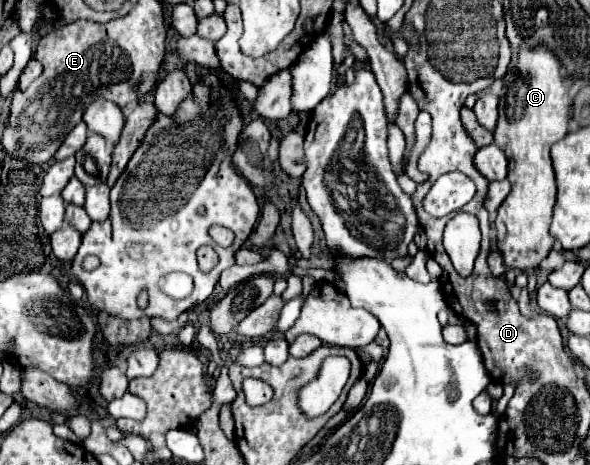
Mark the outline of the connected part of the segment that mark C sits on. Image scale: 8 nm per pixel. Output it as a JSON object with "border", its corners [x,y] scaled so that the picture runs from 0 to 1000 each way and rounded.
{"border":[[[925,101],[912,105],[881,105],[878,110],[878,157],[871,166],[858,166],[858,200],[847,209],[847,252],[837,282],[837,308],[858,329],[861,338],[861,389],[868,398],[864,424],[847,441],[841,467],[841,501],[844,501],[844,535],[854,553],[854,570],[881,583],[912,578],[919,557],[929,553],[939,514],[929,501],[936,475],[936,445],[942,437],[942,394],[939,394],[939,363],[932,346],[932,316],[936,308],[956,299],[963,286],[969,209],[963,204],[966,183],[973,178],[966,166],[956,166],[946,127],[925,110]]]}

